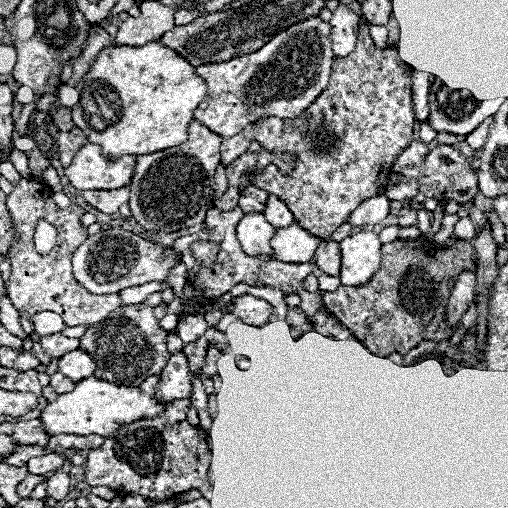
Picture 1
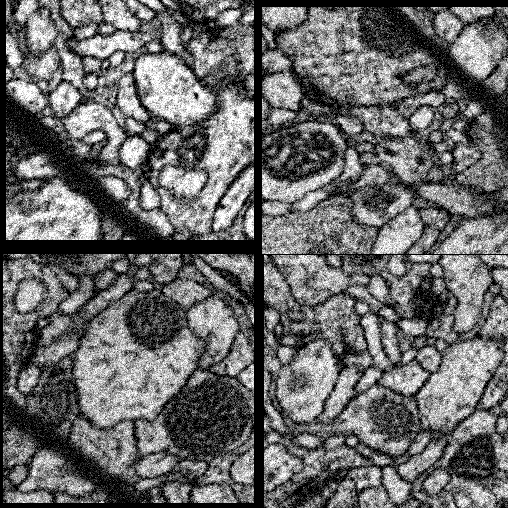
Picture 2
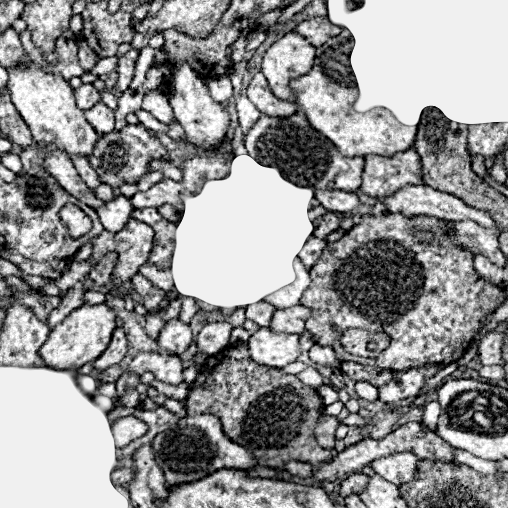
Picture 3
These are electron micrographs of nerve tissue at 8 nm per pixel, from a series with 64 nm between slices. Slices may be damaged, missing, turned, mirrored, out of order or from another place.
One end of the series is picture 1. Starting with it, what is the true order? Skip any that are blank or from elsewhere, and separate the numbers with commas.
1, 2, 3

